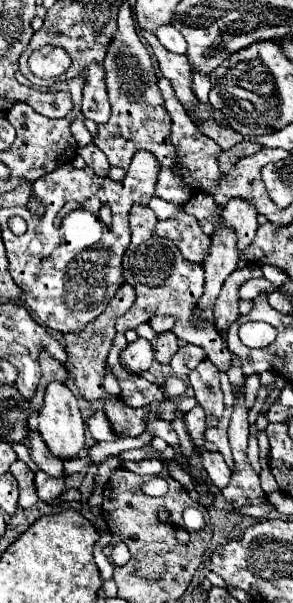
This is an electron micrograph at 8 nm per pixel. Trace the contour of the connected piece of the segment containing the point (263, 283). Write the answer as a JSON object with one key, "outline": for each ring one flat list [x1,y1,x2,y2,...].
{"outline":[[260,277,260,279,250,279,248,283,244,283,244,287,240,287,240,297,242,299,254,299,258,293,268,291,272,293,276,289,276,285,272,285,268,279]]}

